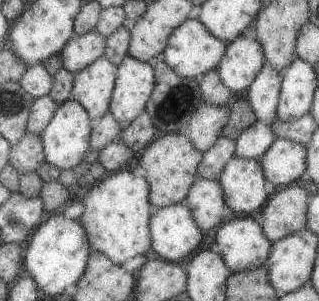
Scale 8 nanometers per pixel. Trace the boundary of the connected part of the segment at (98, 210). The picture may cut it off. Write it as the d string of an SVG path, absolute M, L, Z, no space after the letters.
M126 170L107 174L89 186L81 201L84 209L77 220L84 228L91 251L99 251L118 265L134 255L144 255L150 249L148 222L155 210L148 194L147 181Z

